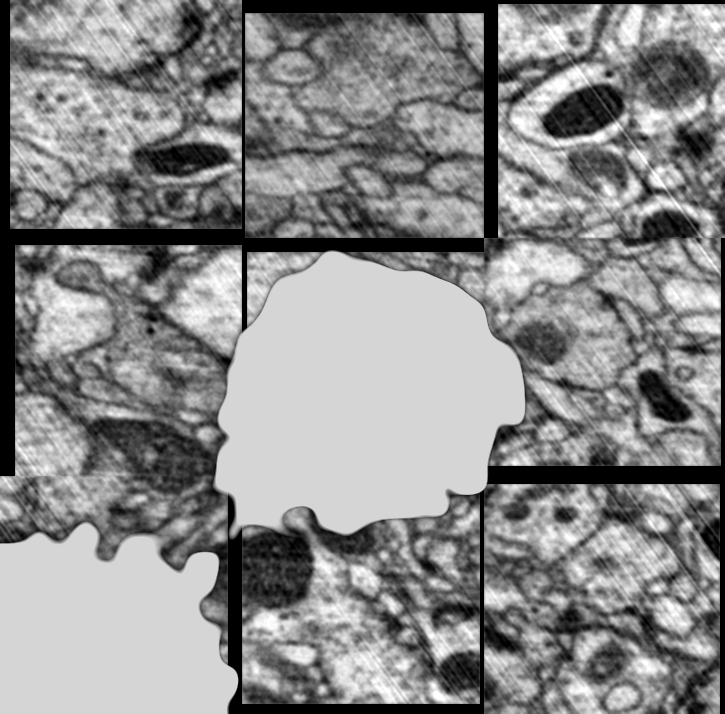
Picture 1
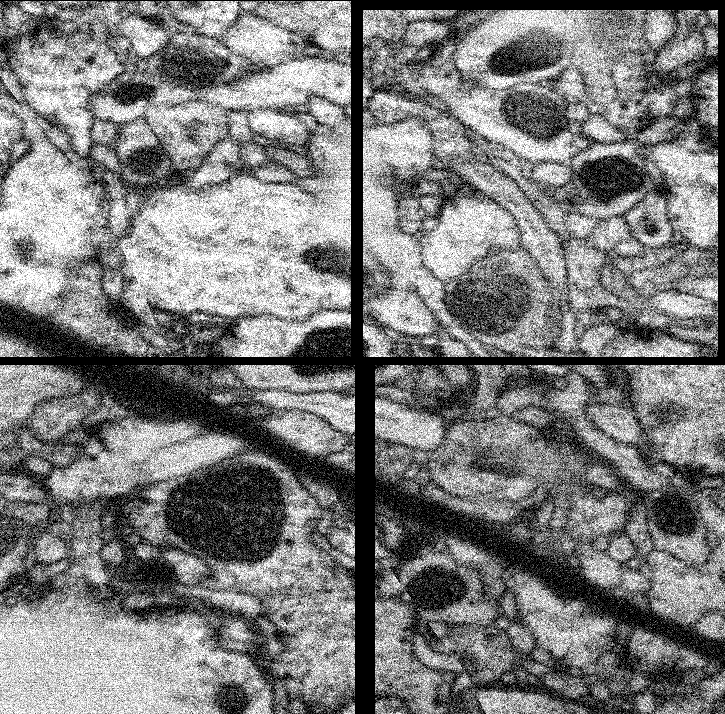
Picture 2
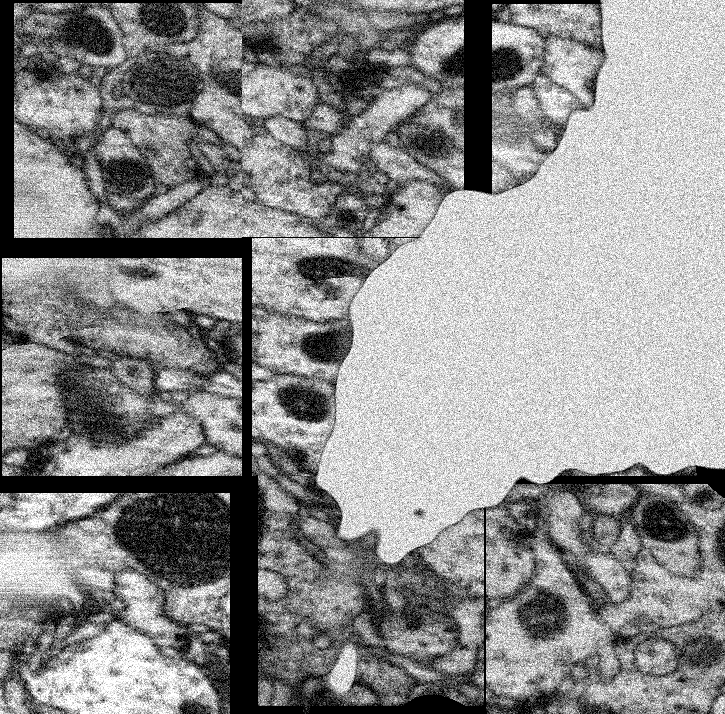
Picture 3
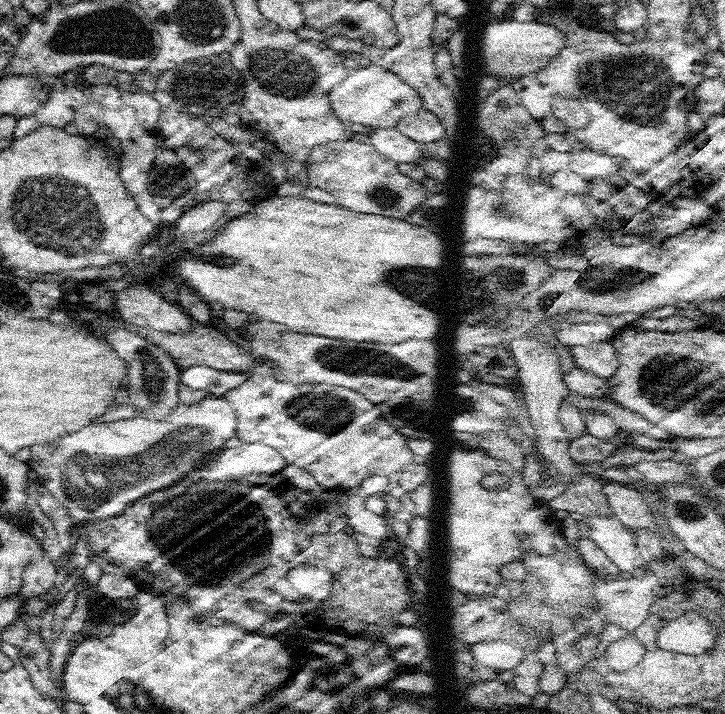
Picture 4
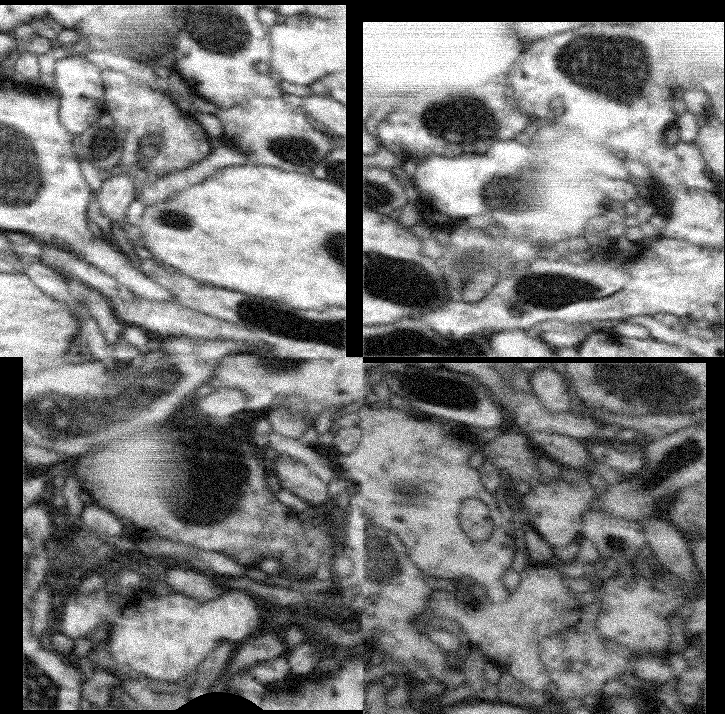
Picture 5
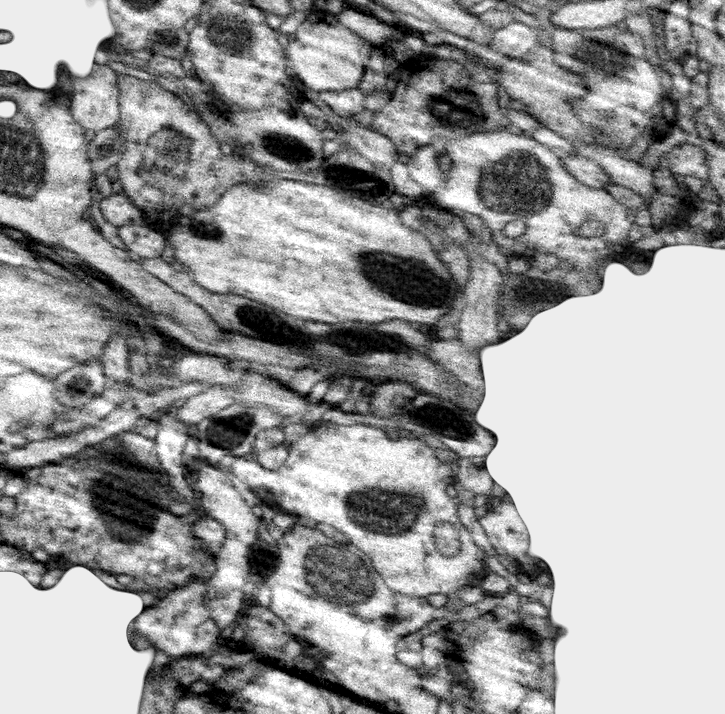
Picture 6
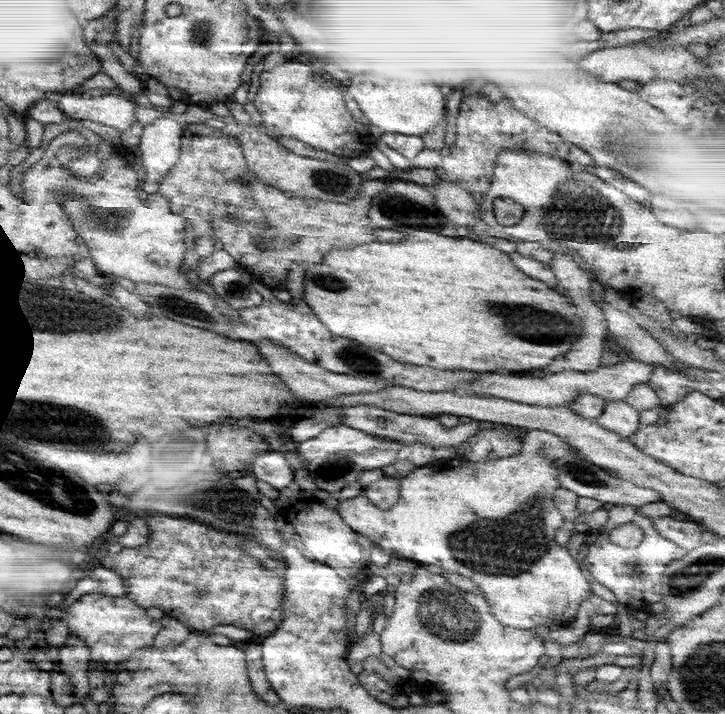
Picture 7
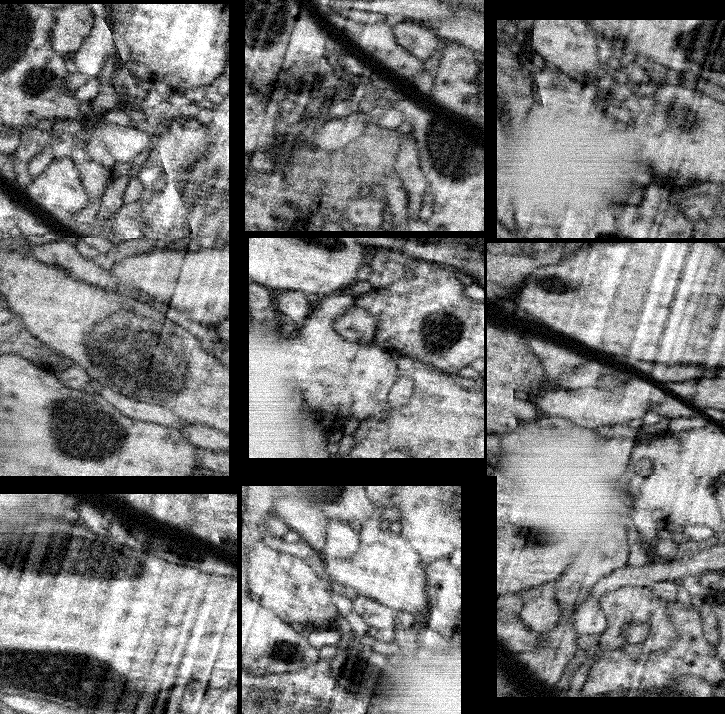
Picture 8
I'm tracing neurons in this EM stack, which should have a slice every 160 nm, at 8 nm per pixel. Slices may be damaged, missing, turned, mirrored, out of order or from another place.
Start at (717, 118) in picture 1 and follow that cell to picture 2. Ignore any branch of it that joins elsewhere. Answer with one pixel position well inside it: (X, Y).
(658, 24)

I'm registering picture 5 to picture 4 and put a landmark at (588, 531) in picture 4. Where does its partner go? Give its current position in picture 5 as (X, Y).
(537, 517)

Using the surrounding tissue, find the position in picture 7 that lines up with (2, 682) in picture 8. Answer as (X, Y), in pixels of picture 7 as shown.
(17, 431)

